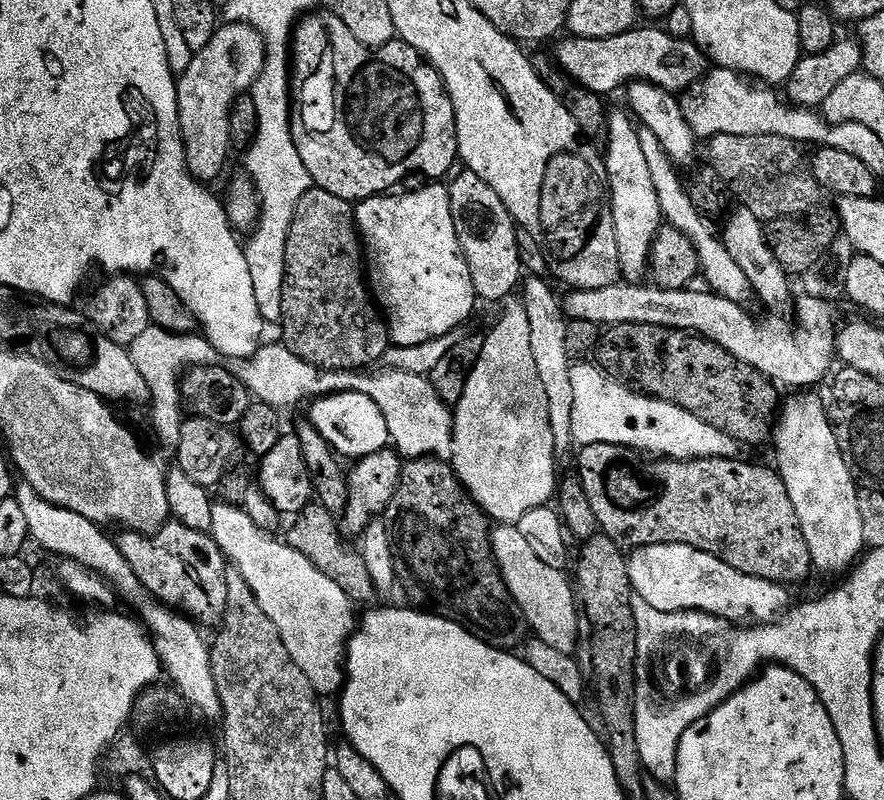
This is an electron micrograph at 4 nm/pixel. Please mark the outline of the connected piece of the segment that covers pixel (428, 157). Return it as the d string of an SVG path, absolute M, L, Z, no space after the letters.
M313 11L305 15L297 23L292 38L290 49L290 83L292 85L292 134L294 146L297 147L299 157L302 158L303 165L310 172L313 185L330 194L338 194L338 198L359 202L369 200L372 196L388 194L393 191L395 184L400 184L411 172L421 172L424 178L444 178L452 167L457 167L458 153L456 150L456 115L450 94L446 90L444 80L436 73L436 69L421 56L414 46L404 43L397 38L391 40L386 47L379 49L378 55L373 49L362 46L354 34L350 34L350 29L346 22L335 12Z

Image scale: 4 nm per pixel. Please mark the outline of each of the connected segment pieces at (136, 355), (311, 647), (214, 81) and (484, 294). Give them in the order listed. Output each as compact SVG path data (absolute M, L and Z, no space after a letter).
M155 326L142 330L142 334L134 338L130 351L134 366L138 366L142 378L146 378L146 386L150 386L150 409L152 408L152 424L156 427L156 436L168 450L175 449L186 419L186 409L180 401L181 379L190 368L220 364L220 351L202 334L174 334Z
M227 502L215 503L212 524L210 534L215 538L216 545L222 550L225 559L245 578L258 599L258 604L277 627L290 658L301 667L302 674L309 679L316 694L322 698L339 695L346 679L348 639L358 624L352 600L332 578L322 574L308 558L303 557L285 541L278 541L277 537L258 528L243 508L234 507Z
M229 24L217 27L214 38L193 55L190 66L179 73L176 86L178 114L180 115L180 134L184 139L184 153L190 174L201 184L208 186L224 172L228 164L228 152L233 151L230 142L230 110L234 102L245 94L251 93L252 84L259 78L264 69L264 35L248 24Z
M464 170L453 184L450 184L450 210L454 214L454 230L458 234L460 249L464 251L466 262L470 266L470 278L474 282L474 290L481 301L504 300L512 291L522 284L522 265L518 250L517 223L510 210L478 178L478 174Z

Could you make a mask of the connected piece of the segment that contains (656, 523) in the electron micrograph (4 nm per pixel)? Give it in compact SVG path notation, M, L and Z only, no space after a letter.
M586 444L579 451L578 473L600 523L600 532L609 536L619 548L635 550L659 544L694 546L694 550L702 550L742 574L785 586L800 584L808 575L813 575L810 550L806 538L802 538L794 502L790 502L790 494L786 494L779 471L763 468L760 464L747 464L744 458L645 458L637 449L624 448L621 444Z

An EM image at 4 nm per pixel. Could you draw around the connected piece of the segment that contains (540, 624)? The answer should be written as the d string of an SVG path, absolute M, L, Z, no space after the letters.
M496 524L492 528L492 553L514 602L524 612L531 635L554 650L562 650L562 654L573 655L580 644L580 624L582 628L582 612L573 581L568 581L561 569L546 566L514 524Z

